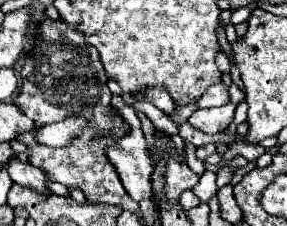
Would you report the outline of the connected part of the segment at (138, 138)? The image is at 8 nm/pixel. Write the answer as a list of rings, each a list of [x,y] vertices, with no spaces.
[[[113,95],[111,100],[112,106],[119,110],[122,117],[131,124],[133,131],[129,135],[125,135],[123,139],[117,139],[115,145],[107,147],[107,159],[113,163],[125,191],[131,195],[133,201],[141,201],[141,199],[147,199],[151,197],[151,171],[153,171],[153,157],[149,155],[149,149],[147,149],[147,141],[145,141],[145,135],[141,131],[141,121],[137,116],[137,110],[133,107],[127,106],[120,96]]]

